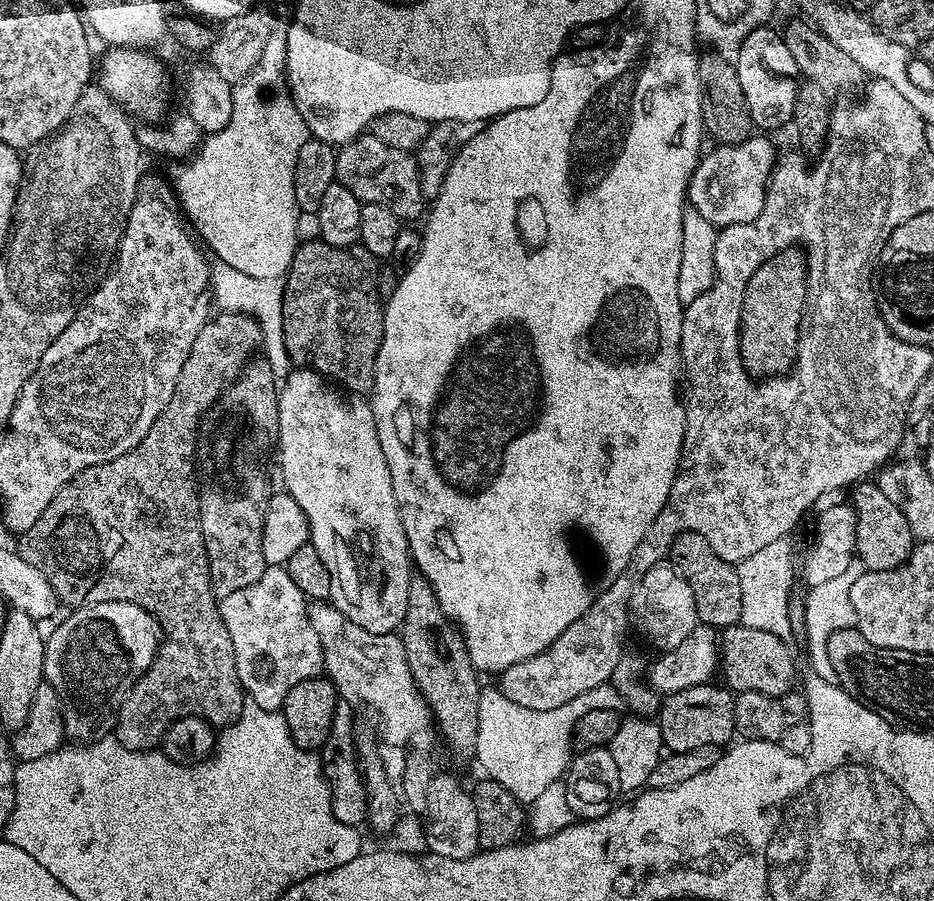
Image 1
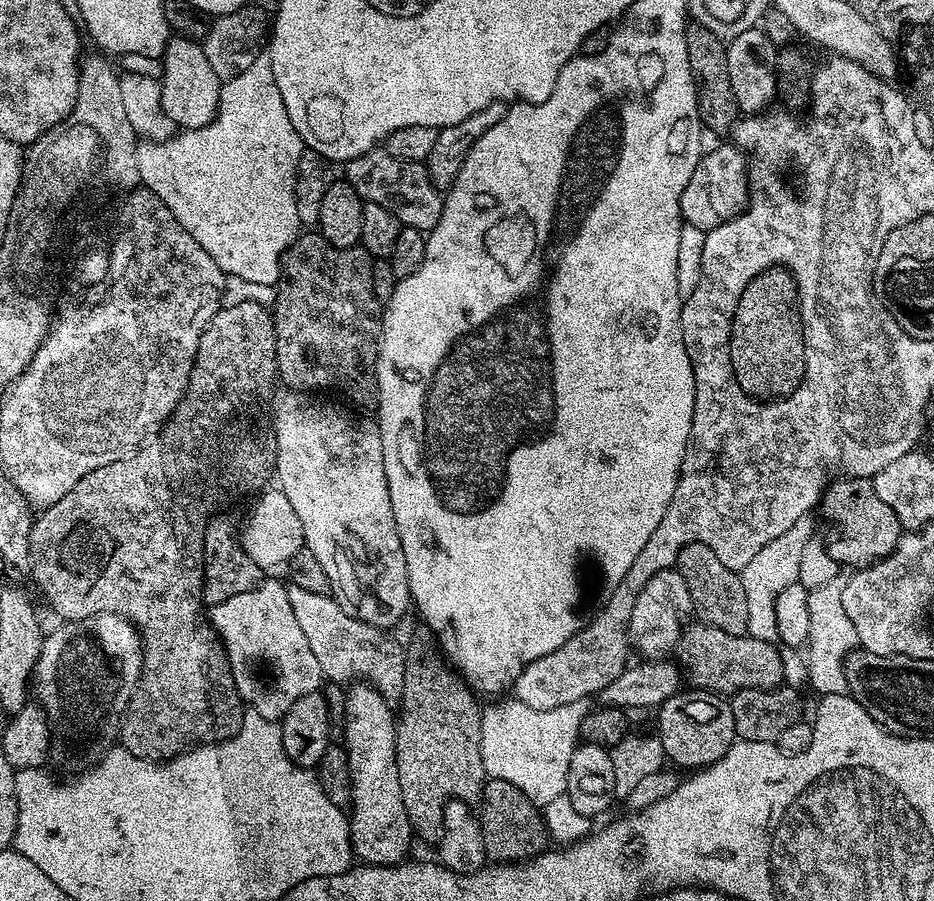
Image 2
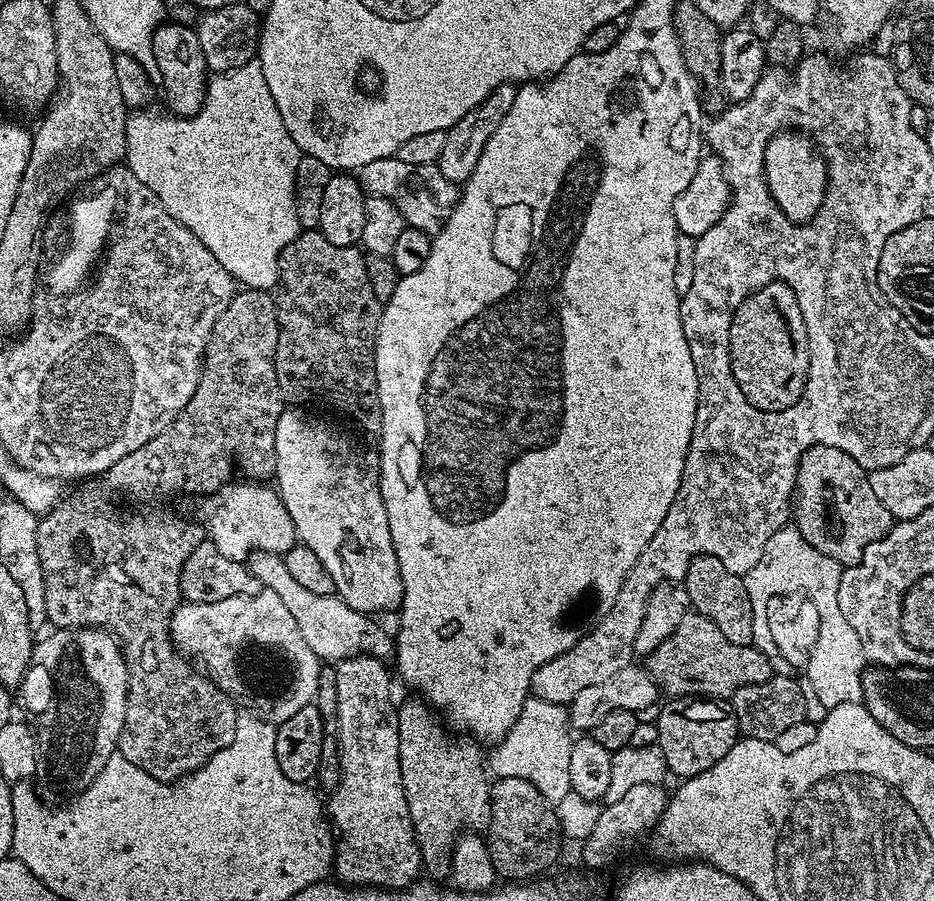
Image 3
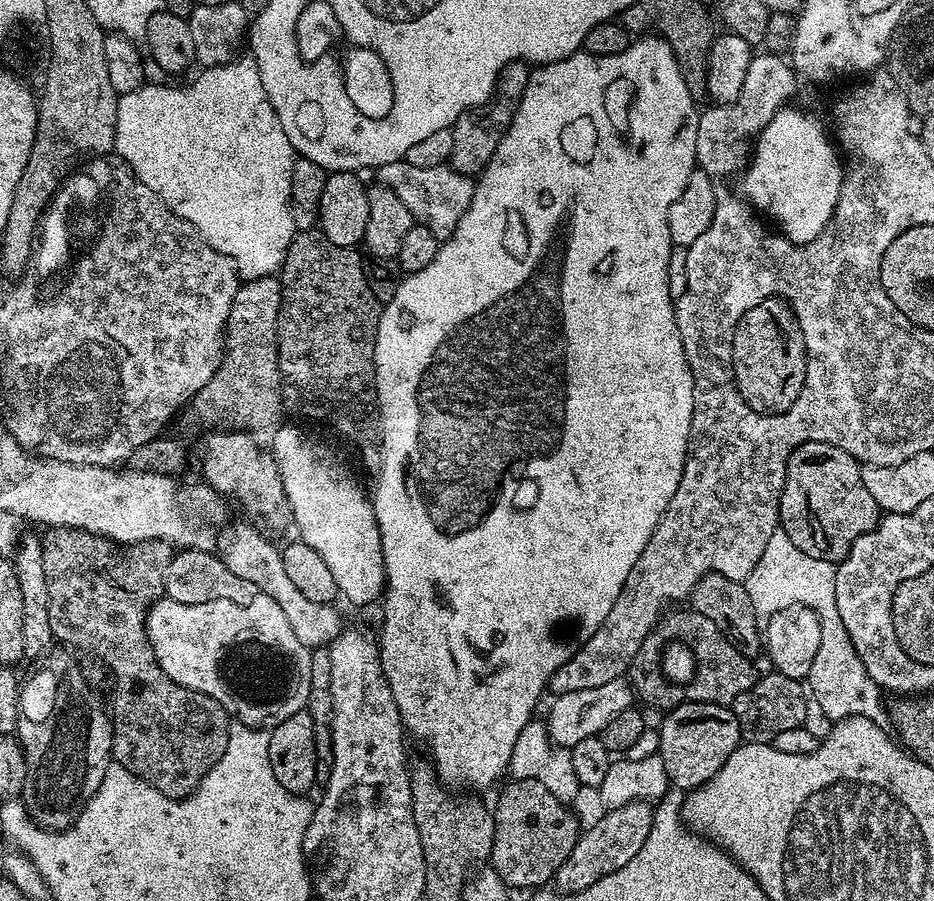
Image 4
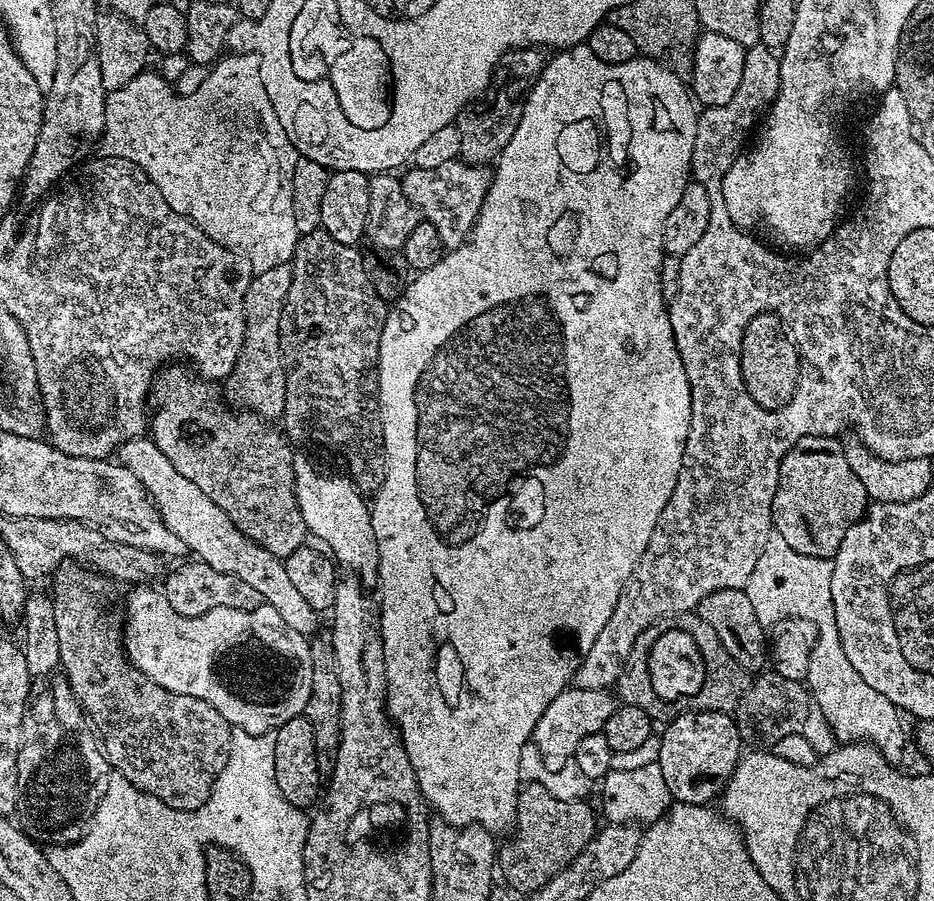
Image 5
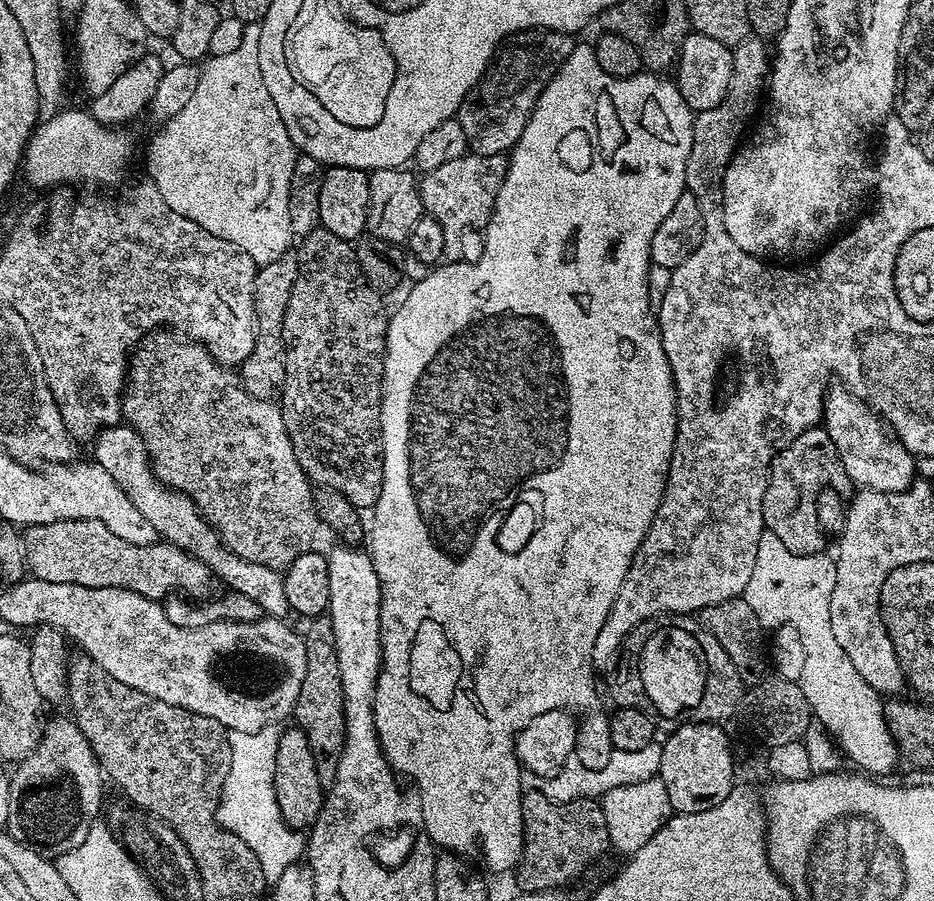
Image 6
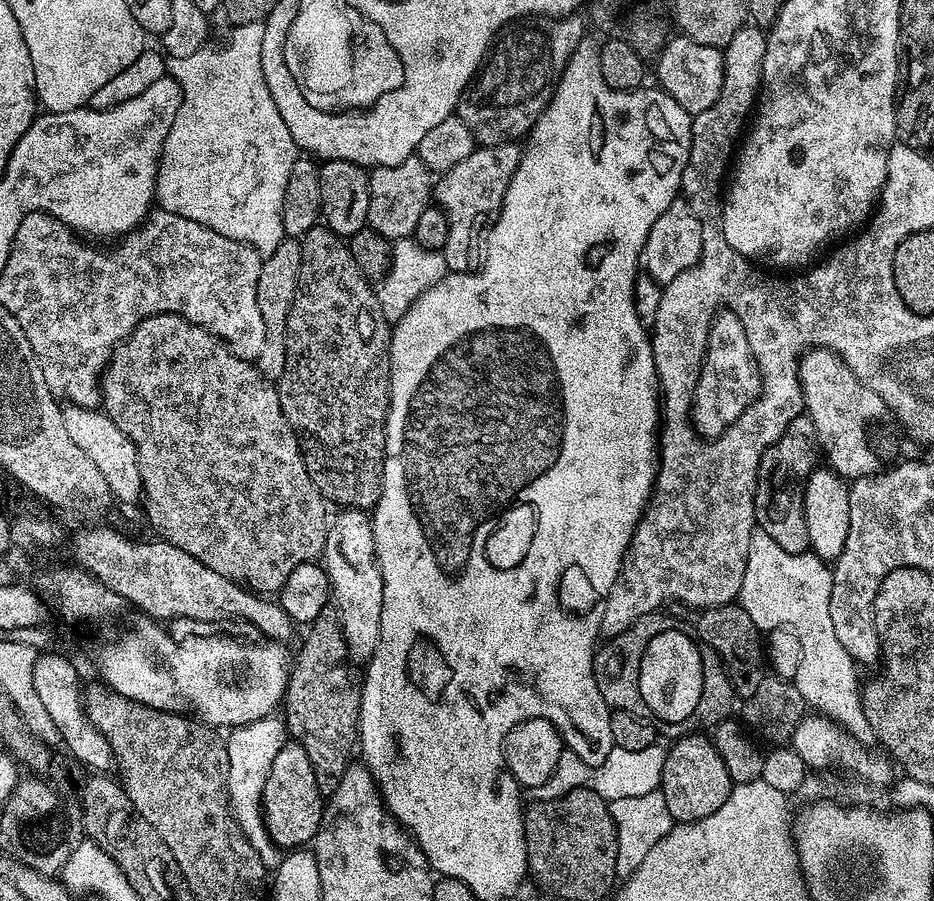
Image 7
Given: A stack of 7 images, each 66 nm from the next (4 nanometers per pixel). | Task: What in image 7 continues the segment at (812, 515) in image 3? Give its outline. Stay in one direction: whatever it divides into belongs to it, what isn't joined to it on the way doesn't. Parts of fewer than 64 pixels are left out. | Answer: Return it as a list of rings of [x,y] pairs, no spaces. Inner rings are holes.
[[[801,414],[788,423],[784,437],[766,450],[760,463],[761,473],[772,477],[756,485],[756,523],[759,531],[770,534],[782,550],[790,554],[809,551],[808,530],[804,517],[804,485],[811,472],[816,471],[818,441],[814,422]]]

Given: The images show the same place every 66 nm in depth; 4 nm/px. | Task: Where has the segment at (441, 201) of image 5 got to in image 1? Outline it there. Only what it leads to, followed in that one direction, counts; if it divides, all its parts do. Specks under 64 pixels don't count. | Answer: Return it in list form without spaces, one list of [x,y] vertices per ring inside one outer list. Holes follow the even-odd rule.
[[[367,132],[343,145],[336,153],[335,174],[337,183],[345,186],[361,204],[386,206],[401,222],[412,222],[415,216],[425,215],[426,197],[422,194],[415,155],[386,146],[382,138]]]

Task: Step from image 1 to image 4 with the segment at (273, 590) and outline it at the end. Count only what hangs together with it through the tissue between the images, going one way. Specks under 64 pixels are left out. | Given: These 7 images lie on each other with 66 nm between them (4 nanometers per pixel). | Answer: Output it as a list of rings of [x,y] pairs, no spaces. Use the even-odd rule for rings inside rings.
[[[261,594],[245,604],[225,600],[187,604],[161,598],[148,609],[146,627],[158,666],[175,684],[219,700],[233,717],[251,728],[271,730],[307,709],[313,649],[307,648],[298,634],[294,634],[290,618],[282,614],[282,606],[274,598]]]

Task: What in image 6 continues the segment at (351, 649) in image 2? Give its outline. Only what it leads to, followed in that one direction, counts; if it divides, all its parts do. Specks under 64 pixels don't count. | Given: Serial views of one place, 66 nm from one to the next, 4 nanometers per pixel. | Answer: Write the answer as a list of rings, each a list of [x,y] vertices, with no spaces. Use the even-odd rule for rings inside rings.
[[[117,426],[115,428],[106,428],[101,431],[100,435],[95,437],[94,445],[96,444],[95,463],[102,466],[102,470],[106,470],[106,474],[110,474],[110,478],[114,478],[114,482],[118,482],[118,486],[122,486],[122,490],[130,498],[130,502],[134,502],[134,506],[138,506],[138,510],[142,510],[142,516],[146,518],[146,522],[150,522],[150,526],[154,526],[154,530],[167,543],[176,544],[178,547],[192,553],[196,559],[206,564],[212,572],[213,577],[217,581],[220,580],[224,584],[229,584],[227,587],[234,592],[242,592],[246,594],[254,602],[258,602],[261,613],[267,614],[272,618],[284,618],[289,615],[290,609],[288,606],[288,598],[284,589],[284,577],[277,569],[270,566],[262,566],[250,562],[246,558],[242,558],[238,554],[234,554],[230,549],[224,546],[224,541],[221,540],[216,529],[205,520],[196,507],[191,496],[187,496],[185,492],[178,492],[174,488],[169,488],[164,481],[159,479],[148,459],[148,451],[142,442],[142,438],[137,432],[127,426]]]

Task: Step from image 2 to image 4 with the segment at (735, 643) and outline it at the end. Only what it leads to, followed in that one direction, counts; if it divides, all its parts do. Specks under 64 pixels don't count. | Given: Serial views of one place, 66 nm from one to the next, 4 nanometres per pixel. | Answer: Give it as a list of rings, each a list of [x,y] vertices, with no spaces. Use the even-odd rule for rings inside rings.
[[[694,610],[688,612],[676,612],[668,621],[657,623],[649,636],[644,639],[638,654],[632,659],[630,669],[630,683],[634,689],[635,695],[640,696],[648,704],[653,704],[656,708],[671,710],[682,703],[689,704],[722,704],[731,705],[733,700],[738,698],[758,679],[758,671],[751,659],[744,656],[736,649],[728,639],[702,614]]]

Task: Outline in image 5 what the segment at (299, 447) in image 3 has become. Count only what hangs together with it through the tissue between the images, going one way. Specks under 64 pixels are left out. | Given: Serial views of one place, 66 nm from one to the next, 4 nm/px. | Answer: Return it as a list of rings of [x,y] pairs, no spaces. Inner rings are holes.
[[[297,455],[292,465],[298,506],[309,533],[324,540],[323,547],[331,553],[341,569],[349,568],[352,571],[349,573],[365,586],[375,585],[378,580],[378,542],[374,538],[372,510],[365,493],[352,483],[351,476],[323,472],[316,468],[314,461],[304,456]]]

